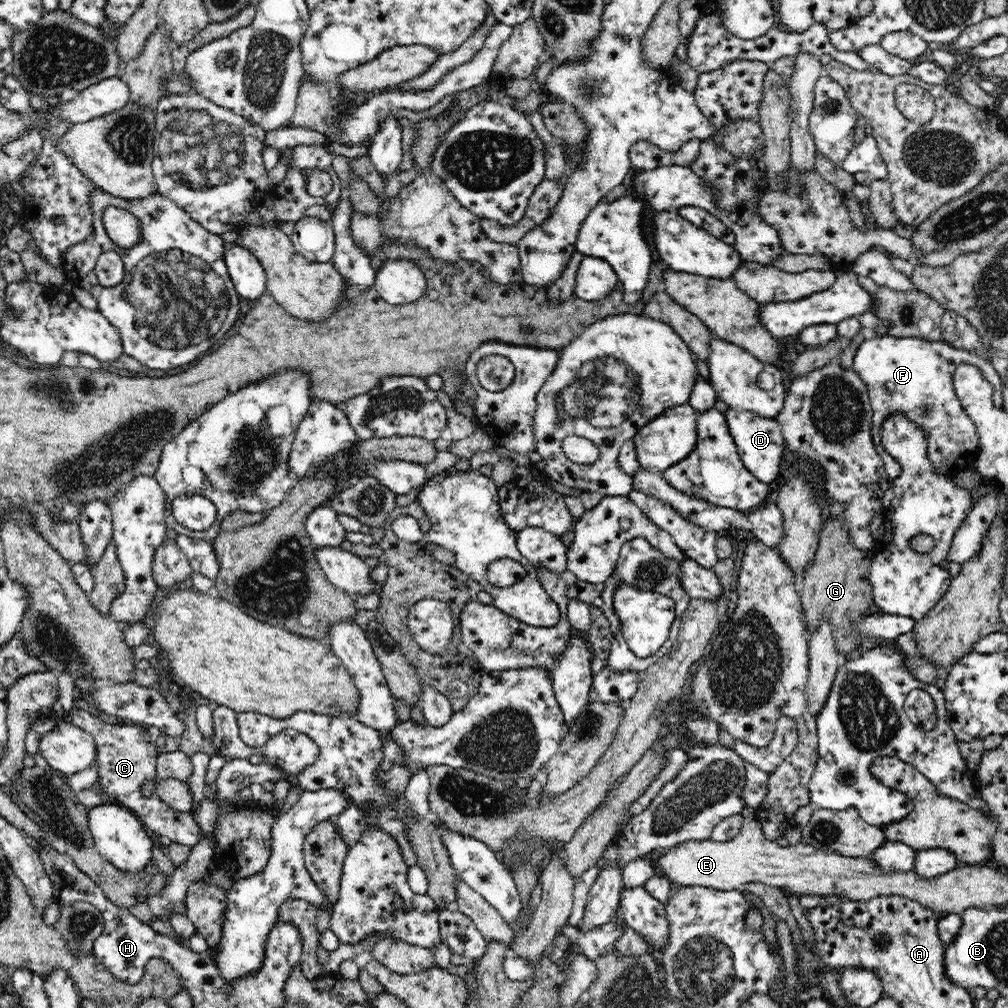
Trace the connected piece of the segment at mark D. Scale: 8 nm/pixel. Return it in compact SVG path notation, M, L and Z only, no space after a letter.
M728 408L724 414L744 466L767 485L774 481L780 474L782 454L786 450L782 428L778 425L777 419L764 418L754 412L739 411L734 408Z

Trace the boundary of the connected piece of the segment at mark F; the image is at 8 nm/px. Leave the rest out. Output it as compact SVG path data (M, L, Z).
M886 335L868 336L855 354L853 368L866 383L872 405L873 444L892 481L902 475L901 462L886 451L882 440L883 425L892 414L905 416L926 433L926 457L938 474L955 477L973 466L978 458L979 435L976 425L955 393L953 376L960 364L975 365L994 387L994 405L1002 407L1003 385L989 360L978 353L958 349L942 341L929 342L922 338Z

